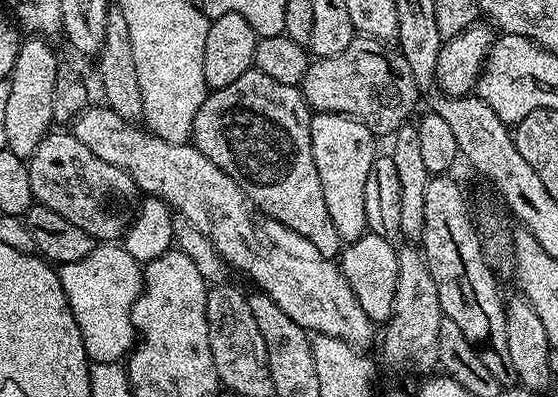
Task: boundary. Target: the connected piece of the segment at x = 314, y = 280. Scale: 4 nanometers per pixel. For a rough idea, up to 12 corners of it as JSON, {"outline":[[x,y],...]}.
{"outline":[[106,105],[69,131],[308,333],[374,335],[338,262],[190,142]]}

